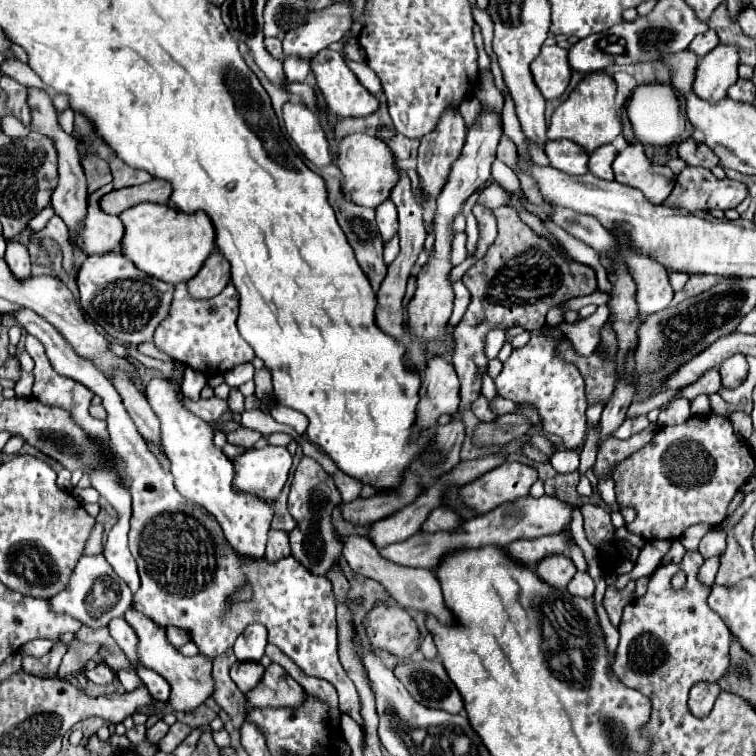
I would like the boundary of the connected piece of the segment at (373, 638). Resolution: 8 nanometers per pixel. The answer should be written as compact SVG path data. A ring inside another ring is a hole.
M379 604L365 618L363 626L373 650L387 650L399 660L409 660L419 646L421 634L417 622L395 604Z

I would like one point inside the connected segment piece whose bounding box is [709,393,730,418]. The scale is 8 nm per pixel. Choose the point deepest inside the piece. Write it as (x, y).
(717, 403)

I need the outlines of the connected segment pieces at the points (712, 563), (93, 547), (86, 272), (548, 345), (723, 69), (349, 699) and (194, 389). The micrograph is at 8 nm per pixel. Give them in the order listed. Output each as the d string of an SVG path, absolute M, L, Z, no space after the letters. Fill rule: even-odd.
M711 556L705 560L705 564L701 566L701 572L699 572L699 578L709 586L713 586L713 580L715 580L715 574L717 574L717 566L719 566L719 558L717 556Z
M97 524L87 546L85 546L85 554L101 554L103 552L103 544L101 544L101 532L103 532L103 526Z
M119 250L87 256L77 272L77 286L85 314L109 332L111 338L117 338L129 346L139 346L141 342L153 340L153 332L167 316L173 298L173 284L161 282L137 270Z
M533 334L525 346L515 348L507 358L507 362L503 362L503 370L495 378L495 386L503 398L509 398L513 402L529 402L537 406L543 418L545 432L559 436L565 448L577 448L583 442L583 430L585 430L585 410L587 410L583 394L585 384L583 376L573 364L553 354L555 346L557 340Z
M719 44L697 66L693 90L699 98L717 102L727 94L727 88L737 80L739 48L733 44Z
M21 308L13 314L13 318L21 328L25 328L27 334L35 336L45 346L49 362L57 374L63 374L67 378L73 378L73 380L85 384L91 392L95 392L97 396L103 398L113 448L121 456L125 470L131 478L133 516L131 516L131 530L129 530L129 548L137 560L139 576L141 576L141 588L133 596L133 608L143 612L145 616L149 616L159 626L177 626L177 628L187 630L191 634L191 640L199 646L201 654L209 656L209 658L215 658L215 656L223 654L225 650L229 650L235 644L237 636L245 630L245 626L255 624L255 622L263 624L269 632L269 642L279 646L307 676L317 676L317 678L331 682L339 694L339 710L343 714L349 714L357 724L361 724L357 690L355 690L353 682L347 678L347 674L337 658L335 598L333 598L331 582L325 576L313 576L313 572L309 572L299 560L293 560L293 556L285 556L277 562L269 562L267 558L249 560L249 558L237 556L237 552L233 552L233 548L229 548L229 542L225 540L217 520L209 512L205 512L205 508L201 508L199 504L185 500L177 492L171 472L161 470L157 458L149 452L145 440L137 432L129 412L125 412L123 400L117 394L117 390L113 388L113 384L105 376L101 376L101 372L97 372L97 368L89 360L83 360L81 356L77 356L69 348L69 344L65 340L61 340L61 334L51 324L47 324L41 316L37 316L35 312ZM245 586L249 586L253 590L251 600L231 602L231 596Z
M186 367L181 384L182 392L192 401L201 399L201 390L207 385L207 377L202 372L197 372Z

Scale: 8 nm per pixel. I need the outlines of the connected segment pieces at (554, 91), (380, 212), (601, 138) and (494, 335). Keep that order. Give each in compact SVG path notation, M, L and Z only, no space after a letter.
M541 46L539 56L531 64L533 80L545 100L561 98L571 80L567 50L561 46Z
M385 200L375 208L377 212L377 226L383 234L383 240L391 240L391 236L397 232L397 208L391 200Z
M605 72L587 74L571 90L571 94L555 108L549 128L547 128L547 138L549 140L567 138L567 140L579 144L581 148L585 148L587 154L603 144L613 142L621 134L621 124L615 116L615 92L617 92L617 84L615 84L613 76L609 76Z
M491 330L491 332L487 334L487 338L485 338L485 356L487 356L487 358L495 358L495 356L499 354L503 342L505 342L503 330Z

